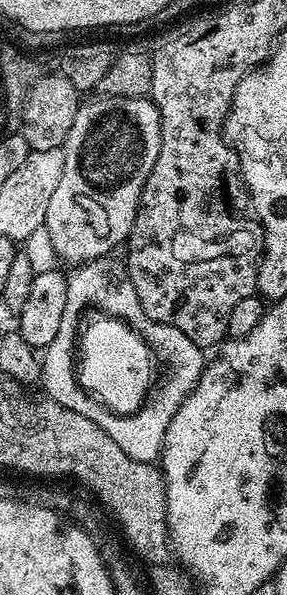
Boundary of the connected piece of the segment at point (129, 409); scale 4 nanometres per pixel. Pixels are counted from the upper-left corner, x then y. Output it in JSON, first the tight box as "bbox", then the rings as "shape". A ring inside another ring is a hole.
{"bbox":[77,316,153,414],"shape":[[[99,316],[84,327],[77,348],[78,381],[113,413],[133,414],[148,397],[153,353],[140,334],[122,320]]]}

